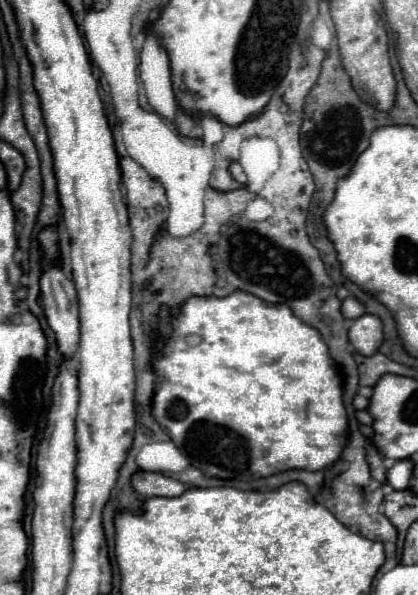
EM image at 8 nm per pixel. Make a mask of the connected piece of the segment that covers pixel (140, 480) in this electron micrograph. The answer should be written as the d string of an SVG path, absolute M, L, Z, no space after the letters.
M136 471L132 475L132 487L142 497L178 497L188 489L180 481L152 471Z

